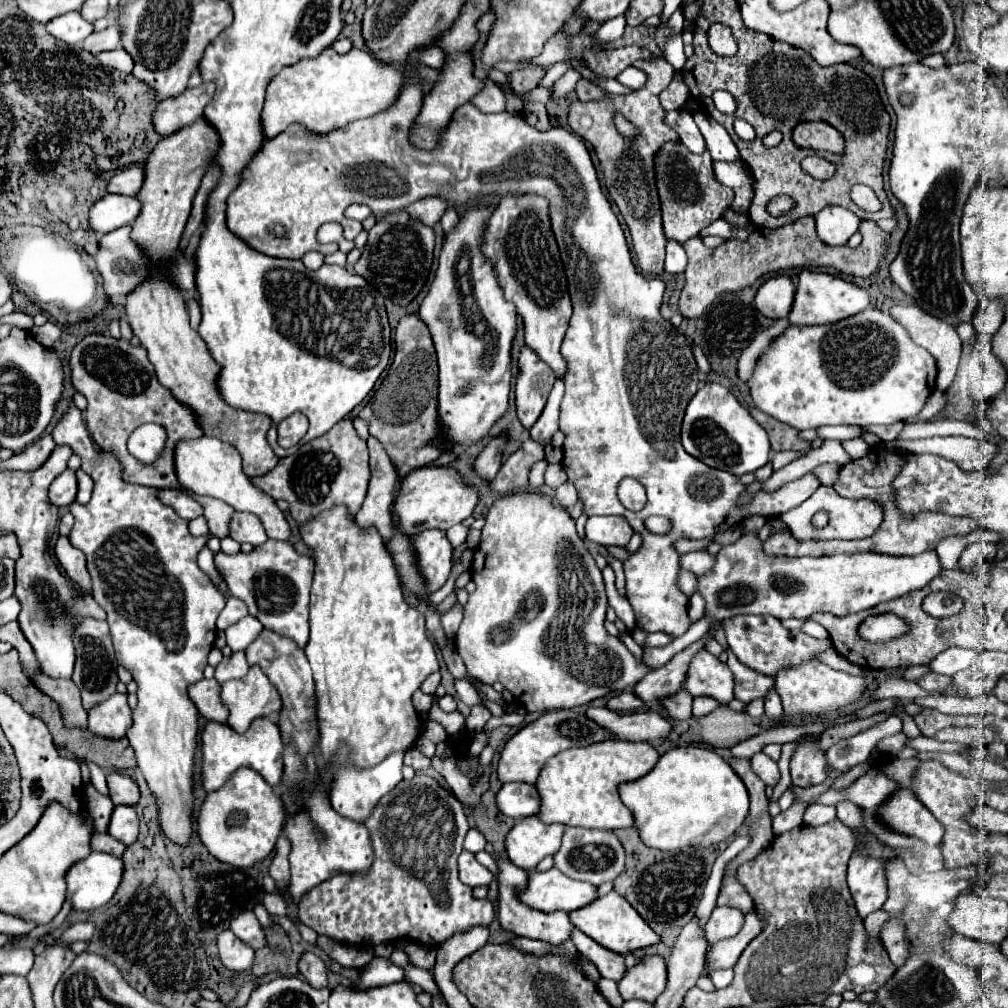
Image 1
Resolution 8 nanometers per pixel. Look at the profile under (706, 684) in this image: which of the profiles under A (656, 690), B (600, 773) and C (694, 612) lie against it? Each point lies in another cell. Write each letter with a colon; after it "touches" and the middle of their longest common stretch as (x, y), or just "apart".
A: touches (689, 665)
B: apart
C: apart

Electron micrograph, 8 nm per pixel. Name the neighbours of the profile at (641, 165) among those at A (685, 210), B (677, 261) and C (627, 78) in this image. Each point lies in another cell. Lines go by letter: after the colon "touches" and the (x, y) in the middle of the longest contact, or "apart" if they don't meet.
A: touches (656, 185)
B: touches (664, 255)
C: touches (639, 69)

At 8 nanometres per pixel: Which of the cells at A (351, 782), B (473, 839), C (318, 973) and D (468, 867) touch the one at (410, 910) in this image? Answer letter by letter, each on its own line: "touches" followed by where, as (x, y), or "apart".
A: touches (381, 799)
B: touches (465, 837)
C: apart
D: touches (458, 872)

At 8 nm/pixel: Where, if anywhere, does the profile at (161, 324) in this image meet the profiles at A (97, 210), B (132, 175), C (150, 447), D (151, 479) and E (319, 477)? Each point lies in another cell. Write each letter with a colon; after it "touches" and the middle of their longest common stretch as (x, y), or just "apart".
A: touches (139, 209)
B: touches (142, 180)
C: apart
D: touches (169, 389)
E: touches (267, 471)

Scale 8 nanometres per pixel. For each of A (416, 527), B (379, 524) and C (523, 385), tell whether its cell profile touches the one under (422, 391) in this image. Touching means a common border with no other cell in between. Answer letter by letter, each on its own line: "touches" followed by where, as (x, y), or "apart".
A: touches (413, 470)
B: touches (387, 454)
C: apart

